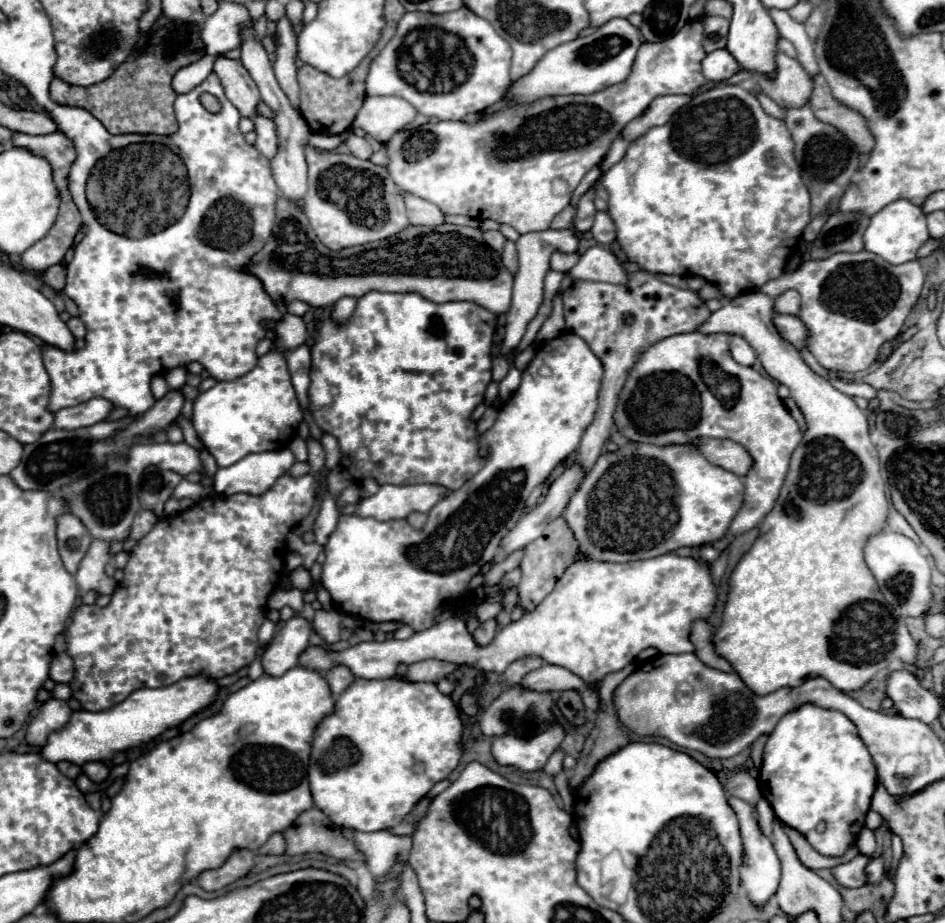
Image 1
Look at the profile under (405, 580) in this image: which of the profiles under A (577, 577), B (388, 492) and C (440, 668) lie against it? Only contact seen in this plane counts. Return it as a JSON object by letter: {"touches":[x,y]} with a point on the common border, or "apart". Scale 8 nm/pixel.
{"A":{"touches":[424,629]},"B":{"touches":[379,519]},"C":"apart"}

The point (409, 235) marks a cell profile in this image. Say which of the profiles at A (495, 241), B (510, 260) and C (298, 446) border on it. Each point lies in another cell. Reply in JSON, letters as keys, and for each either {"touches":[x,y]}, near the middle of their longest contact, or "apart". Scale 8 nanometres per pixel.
{"A":{"touches":[489,245]},"B":{"touches":[505,266]},"C":"apart"}

